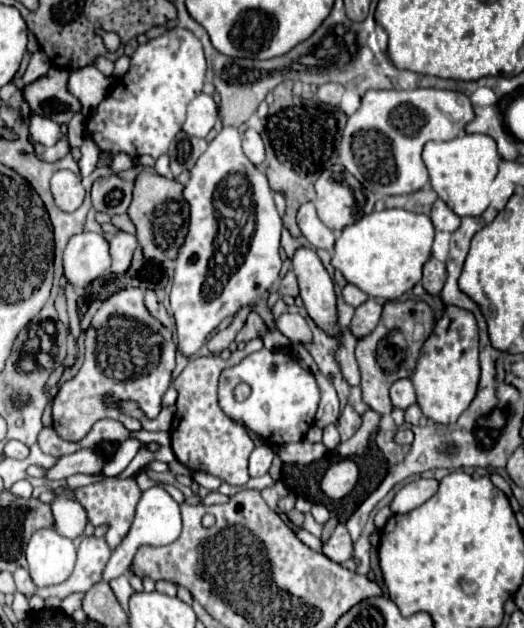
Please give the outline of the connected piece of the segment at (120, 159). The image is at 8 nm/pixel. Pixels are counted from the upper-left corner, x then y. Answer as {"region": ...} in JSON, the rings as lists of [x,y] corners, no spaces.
{"region":[[[119,153],[112,158],[110,167],[114,172],[119,173],[133,167],[134,163],[135,161],[133,158],[124,153]]]}

